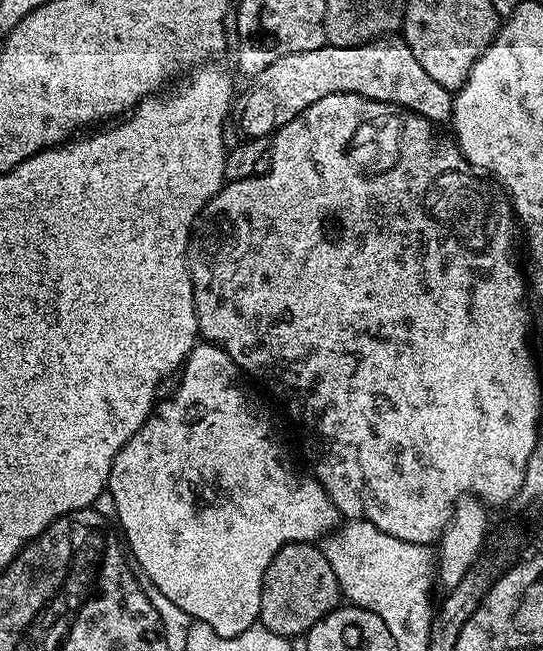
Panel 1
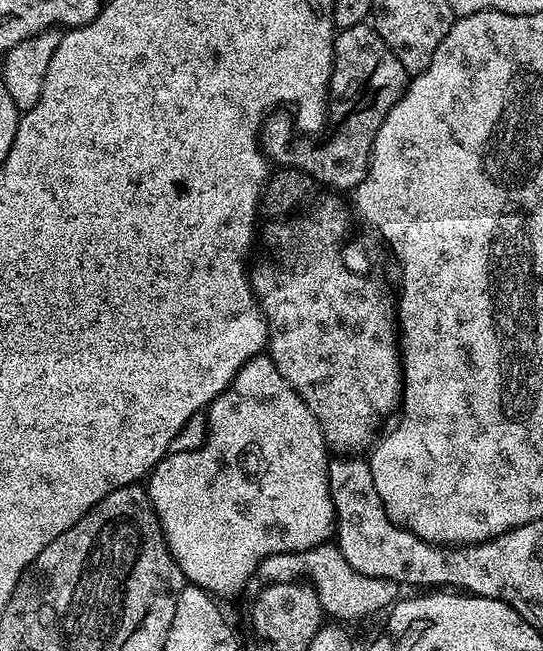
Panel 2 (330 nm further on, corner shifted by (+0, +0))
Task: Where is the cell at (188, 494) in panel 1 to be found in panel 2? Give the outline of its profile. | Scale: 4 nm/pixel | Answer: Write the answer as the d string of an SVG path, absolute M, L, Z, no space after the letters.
M261 354L247 360L238 370L238 374L228 384L228 389L220 393L206 409L207 436L204 444L188 452L173 452L159 460L146 480L146 491L152 499L156 516L160 519L160 529L164 531L164 540L172 557L184 571L185 581L205 588L213 594L232 592L240 588L259 569L265 556L276 552L305 552L308 548L317 548L333 535L336 509L332 507L332 491L328 489L328 466L330 452L324 442L324 432L320 429L318 418L306 406L306 402L282 378L278 366L274 366L271 356Z

